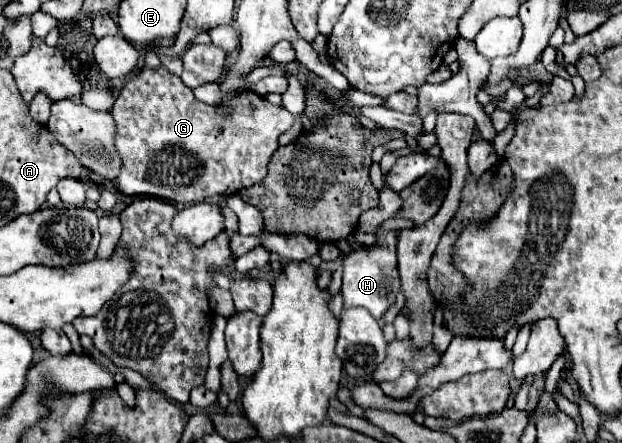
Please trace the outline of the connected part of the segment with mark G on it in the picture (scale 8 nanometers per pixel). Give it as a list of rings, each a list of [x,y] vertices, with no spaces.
[[[159,66],[159,68],[143,68],[141,74],[135,80],[129,80],[125,84],[125,88],[119,92],[119,96],[117,96],[115,104],[113,104],[111,116],[117,122],[117,140],[115,140],[115,146],[117,146],[117,152],[123,158],[123,170],[121,170],[121,176],[117,178],[119,190],[123,194],[127,194],[127,196],[155,196],[155,198],[171,200],[175,204],[185,204],[185,206],[187,204],[195,204],[195,202],[203,202],[203,200],[207,200],[211,196],[231,196],[231,194],[235,194],[241,188],[247,188],[247,186],[253,186],[255,182],[261,182],[267,176],[267,164],[269,164],[273,152],[279,148],[279,136],[293,126],[293,116],[283,106],[273,106],[263,96],[259,96],[259,94],[255,94],[255,92],[251,92],[249,89],[242,90],[237,96],[237,99],[231,101],[231,108],[225,114],[221,104],[209,106],[209,104],[197,100],[195,94],[193,94],[193,90],[189,86],[185,86],[181,82],[181,78],[175,76],[175,74],[171,74],[165,66]]]

